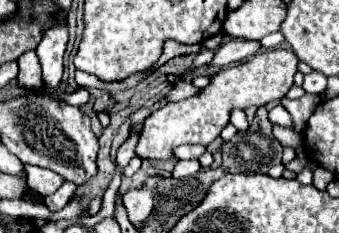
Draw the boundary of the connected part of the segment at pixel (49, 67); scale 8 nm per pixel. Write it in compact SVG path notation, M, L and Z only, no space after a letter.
M60 16L56 24L44 34L36 48L36 56L42 66L42 80L46 86L56 88L62 80L62 56L68 42L68 26L66 18Z

